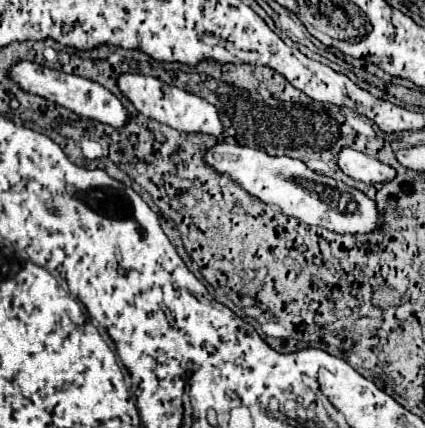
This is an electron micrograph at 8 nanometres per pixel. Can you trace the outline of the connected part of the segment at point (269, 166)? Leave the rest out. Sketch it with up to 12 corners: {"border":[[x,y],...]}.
{"border":[[217,143],[203,161],[307,225],[369,233],[359,189],[287,155]]}

